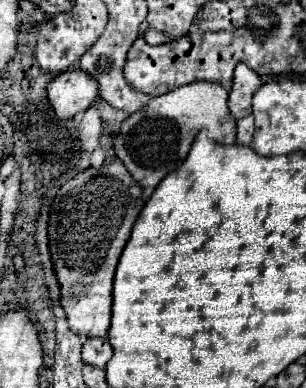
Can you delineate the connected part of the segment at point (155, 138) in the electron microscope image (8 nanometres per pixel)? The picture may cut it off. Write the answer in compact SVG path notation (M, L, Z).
M192 82L168 94L152 98L146 108L130 114L118 136L114 138L116 156L142 186L158 186L158 182L176 170L188 156L196 134L206 128L210 138L220 144L236 144L236 120L228 110L228 90L214 82Z

